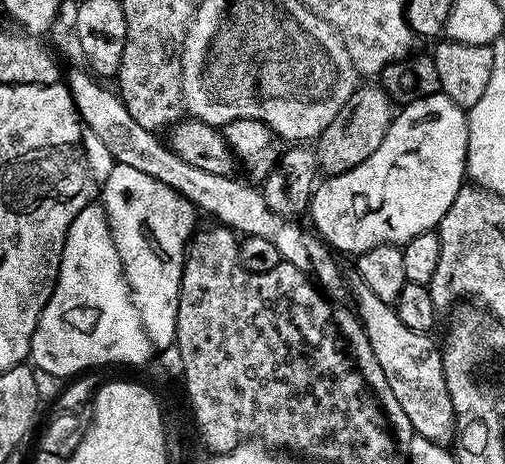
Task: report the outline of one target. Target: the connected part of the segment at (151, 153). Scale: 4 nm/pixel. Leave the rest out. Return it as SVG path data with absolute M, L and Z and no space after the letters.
M81 70L70 75L68 95L72 100L73 110L89 125L92 133L96 133L100 141L104 141L104 149L108 149L115 163L132 165L132 169L140 169L140 173L148 173L150 177L164 181L194 204L199 212L207 211L214 218L211 220L230 228L239 236L268 237L268 241L272 241L272 245L280 249L285 262L292 264L297 271L313 276L319 288L329 296L334 297L334 294L341 291L344 279L334 259L335 254L315 232L308 229L306 231L301 227L301 222L272 213L272 209L268 209L268 201L264 201L257 186L241 178L238 180L238 177L207 173L204 169L196 169L196 165L188 165L188 161L184 161L176 152L170 150L163 140L161 143L158 140L161 138L155 132L144 129L144 125L136 122L132 113L128 113L122 100L111 88L109 91L108 88L101 87L97 83L99 80L89 70Z

